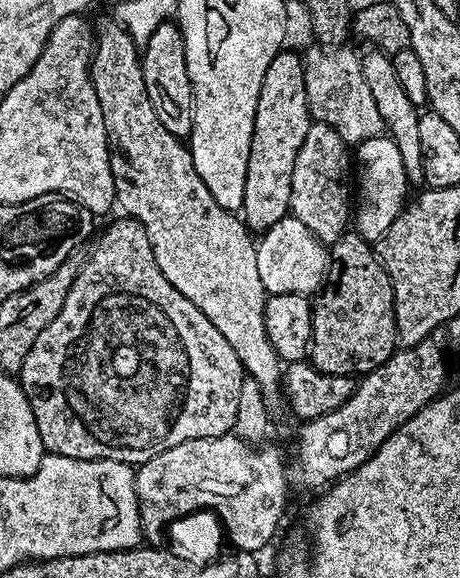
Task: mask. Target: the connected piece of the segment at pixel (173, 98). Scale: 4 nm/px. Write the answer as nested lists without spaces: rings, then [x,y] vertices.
[[[175,20],[163,21],[154,27],[150,39],[143,42],[142,79],[146,79],[146,95],[154,107],[154,115],[158,115],[162,127],[170,131],[170,135],[181,139],[192,136],[192,84],[186,71],[186,43],[182,39],[182,31]]]

